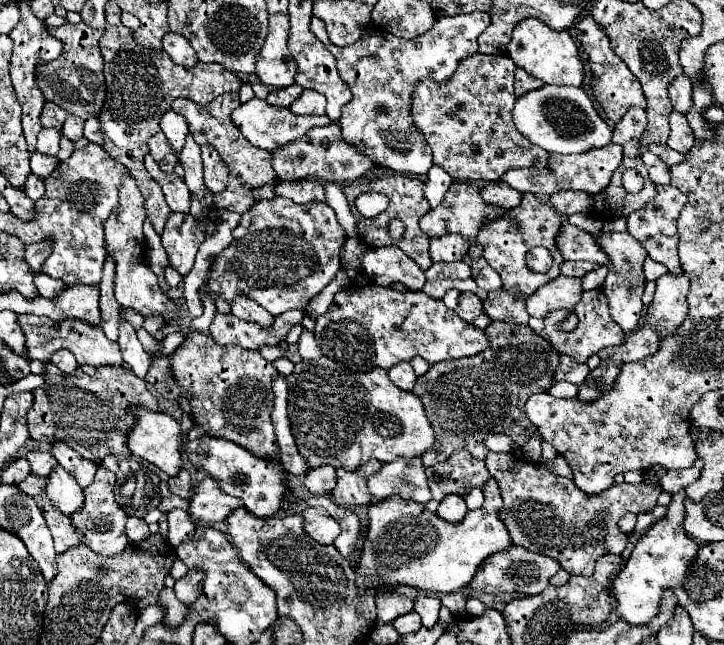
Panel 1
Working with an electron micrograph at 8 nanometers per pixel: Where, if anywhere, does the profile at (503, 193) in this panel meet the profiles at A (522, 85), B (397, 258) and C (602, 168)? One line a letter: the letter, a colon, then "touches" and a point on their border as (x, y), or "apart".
A: apart
B: apart
C: touches (510, 186)

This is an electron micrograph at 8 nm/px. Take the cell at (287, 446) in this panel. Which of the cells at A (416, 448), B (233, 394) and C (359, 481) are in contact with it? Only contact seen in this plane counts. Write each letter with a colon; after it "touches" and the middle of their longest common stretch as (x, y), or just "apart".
A: touches (290, 426)
B: touches (271, 418)
C: apart

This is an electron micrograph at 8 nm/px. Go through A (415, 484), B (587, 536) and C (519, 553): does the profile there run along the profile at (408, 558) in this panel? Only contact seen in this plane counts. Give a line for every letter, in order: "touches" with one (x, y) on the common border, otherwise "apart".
A: touches (401, 497)
B: touches (501, 509)
C: touches (489, 556)

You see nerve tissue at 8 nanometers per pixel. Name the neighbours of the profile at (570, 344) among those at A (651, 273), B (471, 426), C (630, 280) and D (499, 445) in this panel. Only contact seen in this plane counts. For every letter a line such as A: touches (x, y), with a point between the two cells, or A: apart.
A: apart
B: touches (550, 343)
C: touches (610, 313)
D: apart

